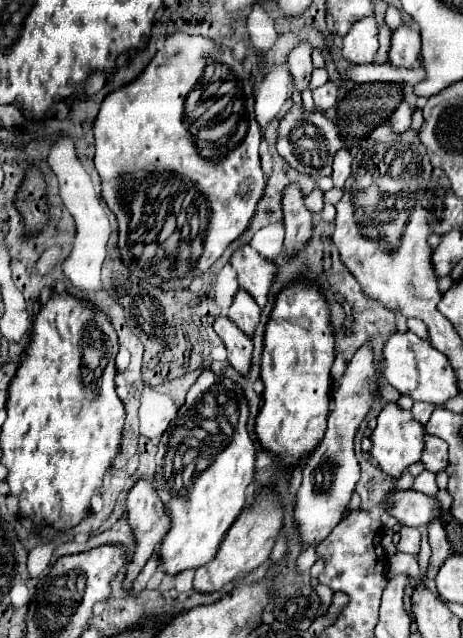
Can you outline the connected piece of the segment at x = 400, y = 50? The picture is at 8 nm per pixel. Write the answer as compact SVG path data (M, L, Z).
M401 25L391 35L389 61L395 67L413 67L419 59L419 49L421 49L419 31L411 29L409 25Z

